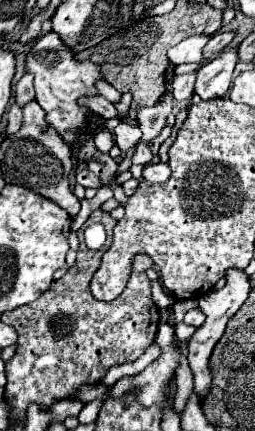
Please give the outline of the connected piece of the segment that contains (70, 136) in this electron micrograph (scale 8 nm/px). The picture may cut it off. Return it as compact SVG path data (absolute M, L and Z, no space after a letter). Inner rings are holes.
M49 32L43 38L39 38L39 42L35 42L31 52L27 54L27 70L35 76L33 80L37 92L35 98L39 106L45 110L47 126L55 128L55 132L61 136L63 142L73 144L81 126L87 122L87 116L91 114L89 108L79 104L79 98L99 94L95 84L99 80L105 80L101 68L91 60L83 60L83 62L75 60L73 52L63 44L63 40L53 32Z

